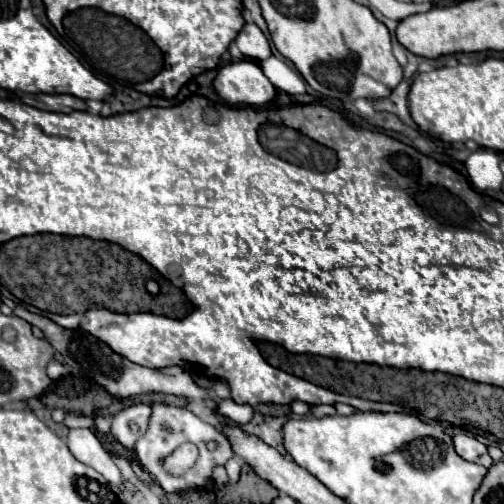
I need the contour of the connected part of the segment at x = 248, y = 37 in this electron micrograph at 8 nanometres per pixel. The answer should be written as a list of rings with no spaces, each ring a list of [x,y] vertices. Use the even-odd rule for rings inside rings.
[[[246,23],[242,27],[242,31],[238,33],[238,37],[234,39],[234,43],[244,57],[254,59],[254,61],[262,61],[262,59],[268,59],[272,55],[270,43],[256,23]]]

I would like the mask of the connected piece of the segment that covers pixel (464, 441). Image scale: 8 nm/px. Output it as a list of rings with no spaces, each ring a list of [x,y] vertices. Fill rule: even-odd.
[[[464,433],[454,435],[454,449],[456,449],[456,453],[458,453],[462,459],[466,459],[466,461],[470,461],[470,463],[478,463],[478,465],[484,465],[484,467],[492,467],[492,465],[494,465],[492,457],[488,455],[486,445],[480,443],[480,441],[474,439],[474,437],[468,437],[468,435],[464,435]]]

